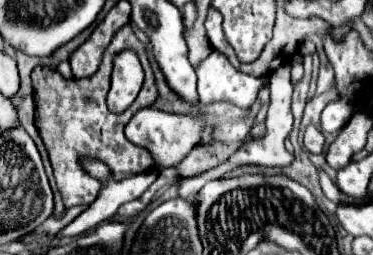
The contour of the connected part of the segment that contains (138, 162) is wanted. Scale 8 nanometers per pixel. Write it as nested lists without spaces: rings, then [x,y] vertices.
[[[129,24],[113,36],[111,44],[107,46],[107,50],[103,54],[99,70],[91,78],[65,80],[57,70],[51,70],[47,66],[35,68],[31,74],[33,90],[35,90],[35,104],[37,104],[37,128],[47,146],[49,160],[51,160],[55,180],[57,180],[57,188],[63,196],[65,206],[77,206],[77,204],[89,206],[95,202],[95,198],[99,196],[99,192],[103,188],[103,184],[97,178],[93,178],[91,174],[87,174],[83,170],[83,166],[79,164],[81,158],[101,160],[103,164],[107,164],[111,168],[111,176],[115,180],[123,180],[123,178],[129,178],[129,176],[135,176],[135,174],[141,174],[141,172],[153,168],[151,154],[147,150],[135,146],[133,142],[129,142],[123,134],[123,128],[129,122],[129,118],[137,110],[151,106],[151,102],[157,96],[151,68],[143,82],[139,98],[133,102],[131,108],[127,108],[119,116],[109,112],[109,108],[107,108],[106,98],[110,88],[113,58],[121,50],[135,50],[139,56],[145,56],[145,46],[137,40],[137,36],[129,28]]]

